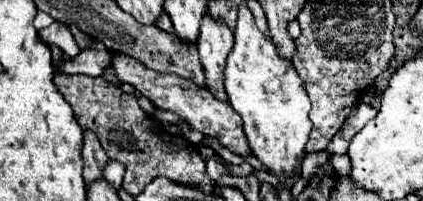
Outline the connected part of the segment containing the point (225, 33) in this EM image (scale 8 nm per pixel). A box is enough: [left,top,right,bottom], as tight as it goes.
[198,16,234,102]

